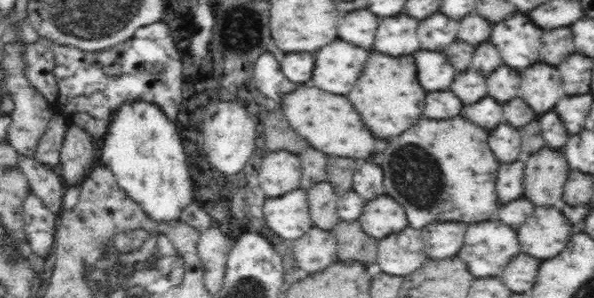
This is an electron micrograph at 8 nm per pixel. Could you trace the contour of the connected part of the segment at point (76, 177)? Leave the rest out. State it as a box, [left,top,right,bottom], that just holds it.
[60,124,95,187]

